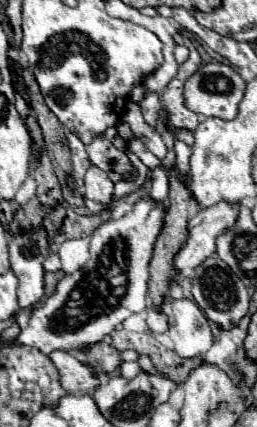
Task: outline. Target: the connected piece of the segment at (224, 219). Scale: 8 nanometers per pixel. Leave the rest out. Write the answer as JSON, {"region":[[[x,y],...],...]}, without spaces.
{"region":[[[219,202],[211,208],[199,210],[187,224],[189,236],[185,246],[175,254],[173,268],[179,276],[193,272],[205,258],[215,252],[215,236],[235,224],[235,208],[237,204]]]}

